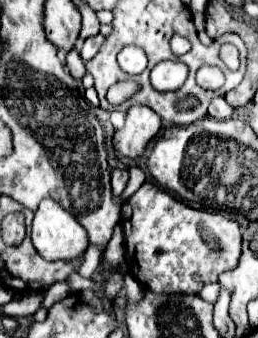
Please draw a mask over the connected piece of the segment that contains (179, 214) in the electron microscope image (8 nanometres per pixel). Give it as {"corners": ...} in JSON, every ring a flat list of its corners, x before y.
{"corners":[[143,183,123,205,121,227,131,273,153,293,199,293,203,285,217,283,221,271,233,269,241,255,241,229,235,219,191,209,153,183]]}

